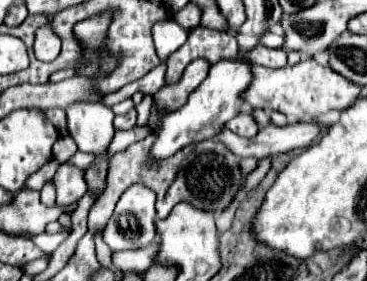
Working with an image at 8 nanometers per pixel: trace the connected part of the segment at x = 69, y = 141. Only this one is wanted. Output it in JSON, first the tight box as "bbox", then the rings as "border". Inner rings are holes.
{"bbox":[52,136,78,162],"border":[[[60,136],[58,140],[56,140],[56,146],[52,148],[52,156],[54,156],[54,160],[56,162],[68,162],[74,154],[76,154],[78,150],[76,150],[76,142],[74,142],[74,138],[72,136]]]}

